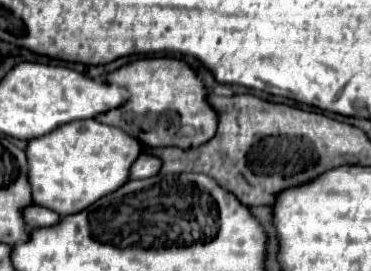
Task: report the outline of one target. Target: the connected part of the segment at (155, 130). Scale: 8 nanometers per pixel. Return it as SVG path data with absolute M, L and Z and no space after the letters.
M142 58L120 66L106 76L110 84L128 88L126 102L106 114L96 116L98 122L116 126L150 146L192 148L208 142L218 126L216 112L206 102L202 80L192 68L176 58Z

